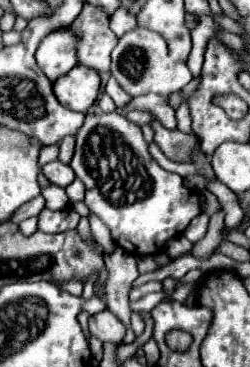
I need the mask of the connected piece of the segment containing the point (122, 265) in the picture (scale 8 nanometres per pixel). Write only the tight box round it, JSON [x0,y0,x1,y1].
[106,248,138,342]

